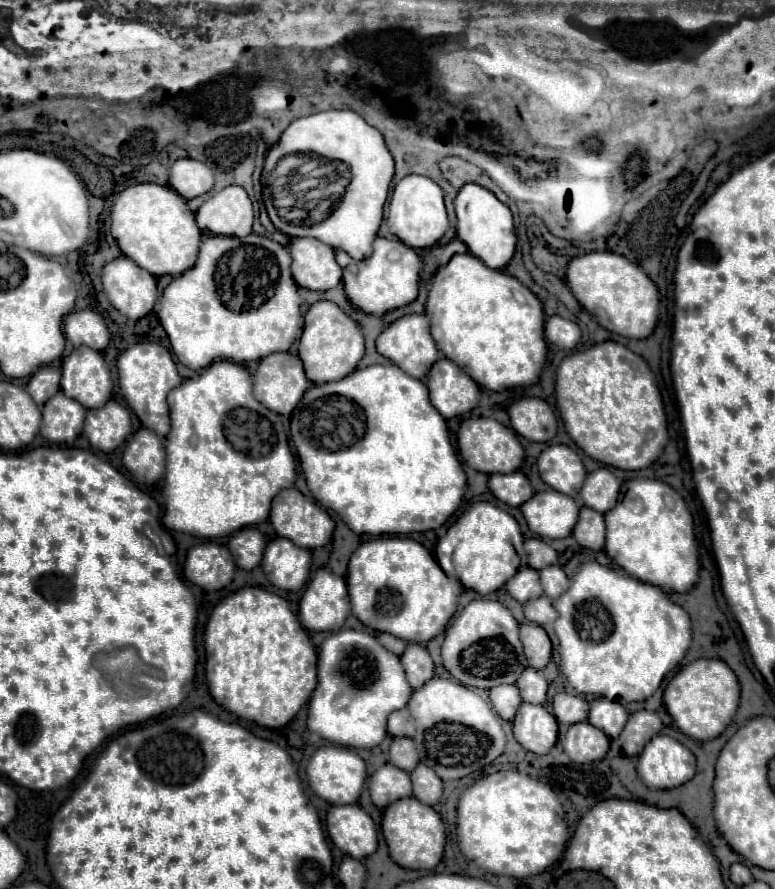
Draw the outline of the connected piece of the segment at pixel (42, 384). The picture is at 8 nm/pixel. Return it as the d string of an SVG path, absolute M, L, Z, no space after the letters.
M41 367L41 371L35 371L27 383L29 395L33 395L33 401L41 407L45 401L49 401L59 391L61 371L55 367Z

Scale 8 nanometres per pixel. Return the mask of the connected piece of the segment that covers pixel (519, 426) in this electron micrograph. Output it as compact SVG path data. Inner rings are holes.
M525 397L509 407L511 427L531 441L549 441L557 433L557 419L551 407L537 397Z

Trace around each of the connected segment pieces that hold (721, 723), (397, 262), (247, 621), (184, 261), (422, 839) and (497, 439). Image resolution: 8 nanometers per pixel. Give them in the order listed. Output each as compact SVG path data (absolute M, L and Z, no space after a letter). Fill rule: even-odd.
M697 659L683 667L665 687L663 703L675 727L697 741L719 737L731 723L739 705L739 681L721 659Z
M377 237L373 255L363 261L353 261L345 251L337 251L337 263L343 267L343 285L349 301L369 315L383 317L387 311L405 307L417 299L421 259L415 249L407 247L399 239Z
M245 587L226 596L215 606L205 627L205 653L205 671L213 699L227 711L255 721L261 727L285 727L308 703L317 685L317 653L307 631L301 627L283 597L262 587Z
M137 183L117 195L111 209L111 233L119 249L155 277L177 277L193 267L201 243L201 231L187 201L171 187L157 183Z
M405 797L399 799L397 803L391 803L385 813L383 813L383 837L389 845L391 857L407 869L433 869L441 857L443 857L443 849L445 849L445 827L443 821L439 817L439 813L429 807L419 803L413 797Z
M471 417L461 423L459 429L459 451L461 457L469 467L481 473L513 473L523 463L523 447L517 439L517 433L503 423L491 419L491 417Z

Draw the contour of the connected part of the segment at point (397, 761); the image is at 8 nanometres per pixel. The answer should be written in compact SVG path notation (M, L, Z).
M393 739L389 749L389 763L395 767L401 767L403 771L413 771L417 767L417 749L411 739Z

